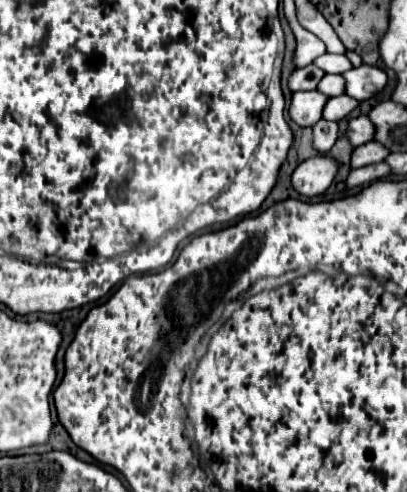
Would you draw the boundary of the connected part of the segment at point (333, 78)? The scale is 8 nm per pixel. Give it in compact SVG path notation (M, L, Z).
M325 75L321 79L321 83L317 85L317 91L325 93L327 97L335 97L335 95L343 93L343 87L345 87L345 83L343 83L341 75Z

